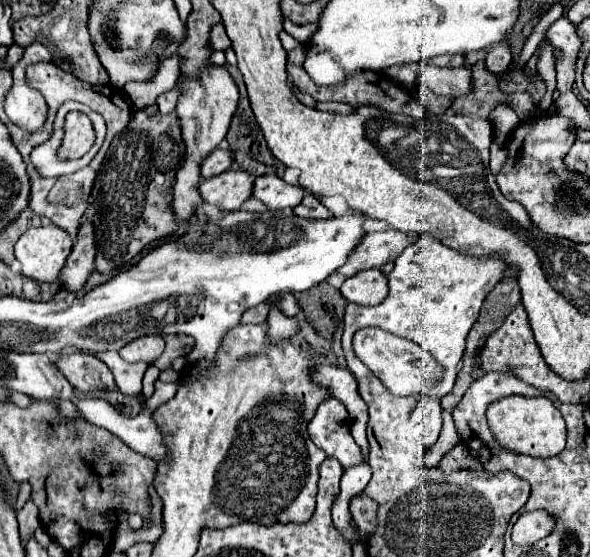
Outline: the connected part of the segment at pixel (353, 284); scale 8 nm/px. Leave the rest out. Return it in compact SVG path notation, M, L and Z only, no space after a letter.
M378 268L364 270L348 278L342 284L340 292L348 302L354 302L360 306L376 306L388 296L388 278Z

